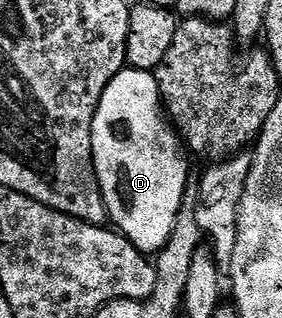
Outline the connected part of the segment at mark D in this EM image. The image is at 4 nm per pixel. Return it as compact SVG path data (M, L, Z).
M126 66L122 68L121 73L109 83L107 90L103 90L103 98L97 107L95 122L91 130L91 146L93 147L93 169L97 172L97 181L101 187L105 205L109 211L109 220L111 221L112 227L120 232L122 236L126 236L141 252L146 254L156 254L160 252L163 245L167 242L167 238L171 238L171 230L175 226L175 218L181 209L183 194L185 193L187 182L191 179L191 172L189 172L190 157L187 155L187 149L181 137L177 135L172 123L170 123L168 119L163 118L161 91L157 85L157 77L153 72L144 72L138 68Z

